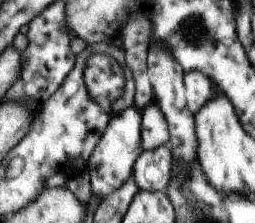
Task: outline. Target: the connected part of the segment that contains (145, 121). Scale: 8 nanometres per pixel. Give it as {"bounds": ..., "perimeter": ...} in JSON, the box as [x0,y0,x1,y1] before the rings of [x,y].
{"bounds":[140,104,168,150],"perimeter":[[[147,104],[140,111],[140,144],[143,150],[152,150],[167,145],[168,125],[164,115],[155,104]]]}

